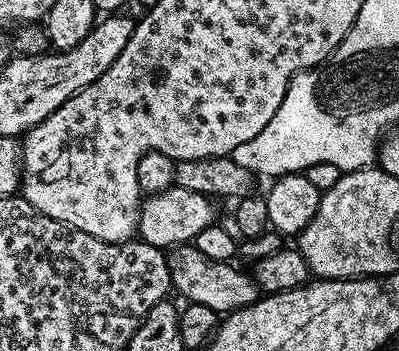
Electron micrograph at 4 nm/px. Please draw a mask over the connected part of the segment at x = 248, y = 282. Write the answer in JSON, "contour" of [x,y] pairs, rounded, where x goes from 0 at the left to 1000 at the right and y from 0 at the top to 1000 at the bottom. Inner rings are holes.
{"contour":[[[484,695],[441,701],[426,715],[419,738],[429,778],[429,812],[436,835],[449,835],[459,855],[514,866],[514,877],[534,877],[551,900],[566,900],[634,866],[654,846],[654,829],[637,789],[609,769],[596,769],[579,746],[524,741],[494,718]]]}

